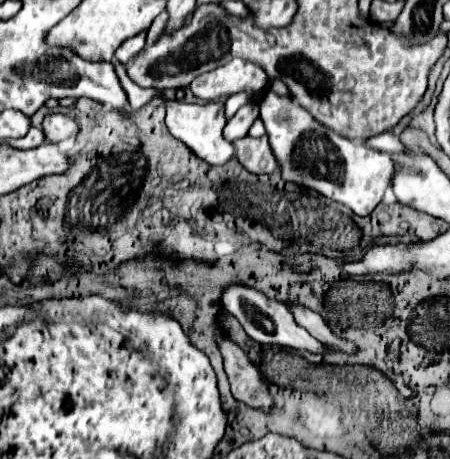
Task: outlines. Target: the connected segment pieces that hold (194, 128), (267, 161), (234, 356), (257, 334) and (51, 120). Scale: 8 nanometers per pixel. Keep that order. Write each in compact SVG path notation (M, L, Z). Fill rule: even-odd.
M166 98L167 105L166 125L168 125L168 131L178 141L188 145L202 161L206 161L208 165L224 165L232 157L232 143L228 143L222 135L222 129L226 125L222 101L212 101L212 103L206 103L206 105L194 105L194 103L170 101Z
M244 137L236 141L236 157L238 161L252 173L274 173L278 169L278 161L272 153L268 137Z
M216 337L216 345L224 357L224 371L230 381L230 391L236 401L246 403L252 409L270 413L274 399L268 391L268 385L262 379L258 365L254 365L242 347L238 347L228 337Z
M228 283L220 299L222 299L222 307L240 321L248 337L258 341L260 345L282 345L290 349L306 349L310 353L324 353L324 345L316 341L306 329L300 329L300 325L296 325L292 313L288 313L288 307L280 301L266 297L262 291L242 283Z
M62 113L46 115L44 121L42 121L42 129L44 129L46 137L50 141L54 141L54 143L76 137L76 133L78 133L76 121L72 117L68 117L68 115L62 115Z

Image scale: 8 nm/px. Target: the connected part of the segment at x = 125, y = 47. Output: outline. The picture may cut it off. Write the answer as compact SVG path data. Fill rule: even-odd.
M142 31L142 33L138 33L138 35L134 35L134 37L130 37L130 39L126 39L118 49L116 49L116 59L120 61L120 63L128 63L128 61L132 61L142 49L144 49L144 45L146 45L146 31Z

